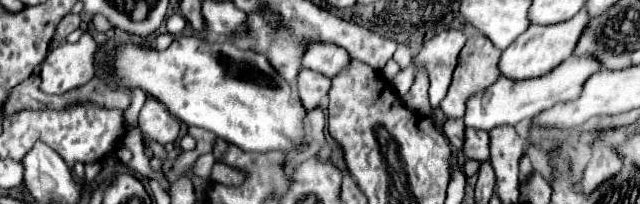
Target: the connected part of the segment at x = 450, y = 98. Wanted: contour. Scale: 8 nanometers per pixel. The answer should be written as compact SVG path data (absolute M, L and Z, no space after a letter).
M476 32L474 36L468 38L466 46L460 52L458 66L454 70L454 78L452 78L450 88L448 88L448 94L440 104L440 110L446 118L462 118L466 112L466 100L474 94L480 94L482 90L486 90L490 84L494 84L500 78L498 58L500 58L500 50L484 34Z

